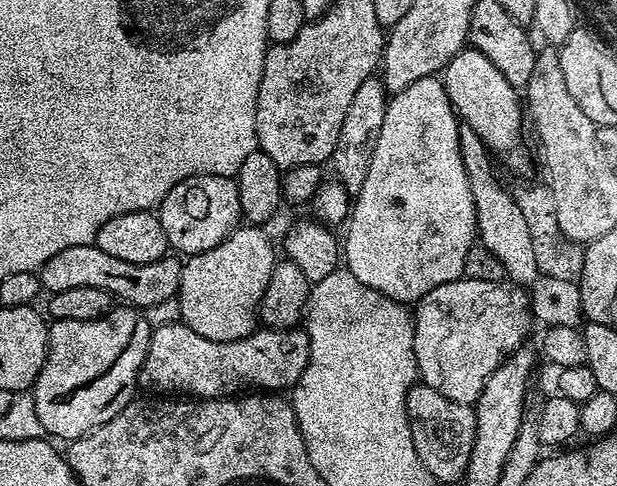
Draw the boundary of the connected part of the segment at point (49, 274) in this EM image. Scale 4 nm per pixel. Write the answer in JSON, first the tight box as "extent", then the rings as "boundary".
{"extent":[39,244,181,308],"boundary":[[[95,244],[87,246],[76,246],[75,248],[63,248],[63,252],[55,252],[51,260],[47,260],[41,265],[39,277],[41,279],[42,291],[50,295],[59,292],[67,292],[67,288],[103,288],[108,294],[113,295],[114,299],[128,304],[134,308],[146,308],[145,306],[161,306],[165,301],[176,299],[177,289],[181,283],[180,261],[176,262],[172,256],[166,256],[155,260],[151,264],[127,264],[127,260],[115,260],[115,256],[107,256]]]}

